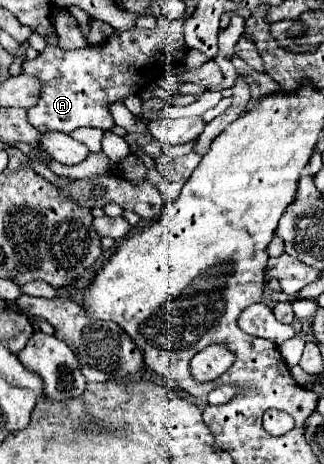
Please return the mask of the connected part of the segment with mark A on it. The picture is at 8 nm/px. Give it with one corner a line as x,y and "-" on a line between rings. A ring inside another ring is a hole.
157,18
157,28
147,32
141,28
131,28
131,30
115,30
105,42
97,46
87,46
81,50
61,50
59,46
47,46
43,54
39,54
35,60
27,60
23,64
23,74
35,76
41,82
41,96
39,102
29,110
29,122
39,130
39,132
65,132
71,134
75,128
81,126
91,126
91,128
101,128
101,130
111,130
113,128
113,118
109,114
109,104
111,102
121,102
127,94
139,94
145,84
153,82
155,76
161,76
167,66
169,66
185,54
187,46
183,40
183,20
167,20
167,18
-
159,52
163,52
167,58
159,60

